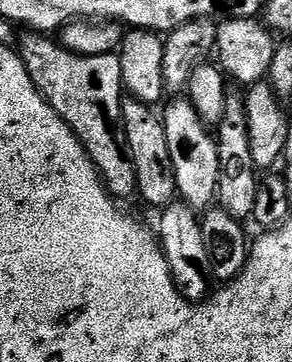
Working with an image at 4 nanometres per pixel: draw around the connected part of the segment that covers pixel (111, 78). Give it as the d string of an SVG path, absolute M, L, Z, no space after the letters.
M35 32L21 33L18 53L24 61L30 80L49 102L63 122L84 145L88 158L96 165L97 175L113 199L128 198L137 193L136 173L126 144L122 120L122 64L119 53L82 56L58 44L55 37Z

